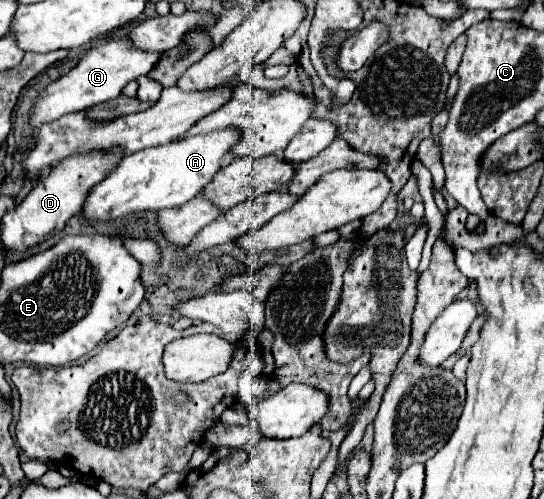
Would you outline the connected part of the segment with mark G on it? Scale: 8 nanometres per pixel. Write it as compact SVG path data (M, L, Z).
M109 40L107 44L91 48L71 72L63 74L55 82L49 82L45 90L37 96L35 106L29 112L31 130L39 132L43 124L53 122L65 114L89 110L101 102L113 100L115 96L121 94L127 82L137 80L141 74L149 74L159 58L161 58L159 52L133 52L127 40Z

